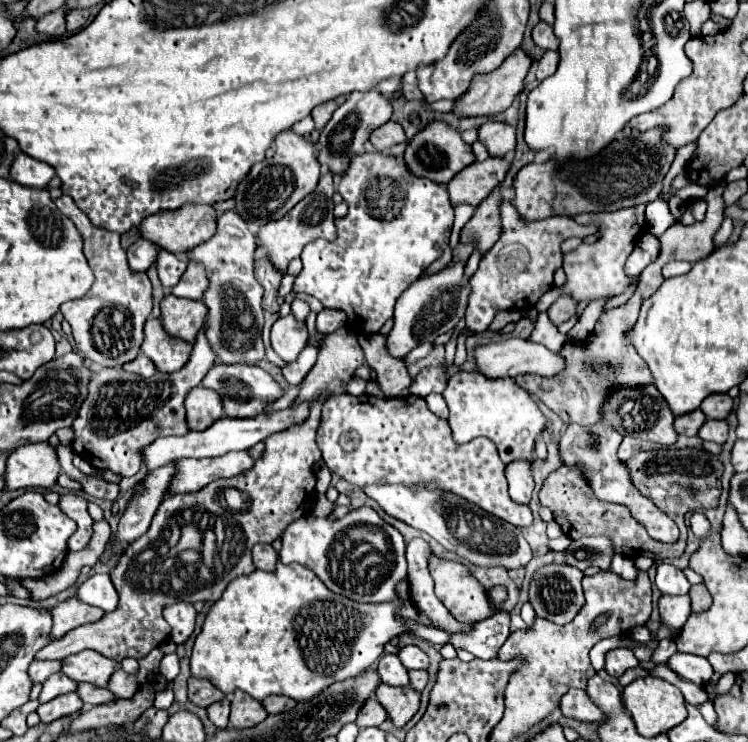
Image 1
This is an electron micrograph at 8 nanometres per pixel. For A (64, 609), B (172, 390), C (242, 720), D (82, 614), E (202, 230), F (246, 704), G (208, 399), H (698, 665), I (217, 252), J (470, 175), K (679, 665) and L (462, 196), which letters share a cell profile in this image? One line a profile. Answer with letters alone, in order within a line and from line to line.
A D
B
C F
E
G
H K
I
J L

